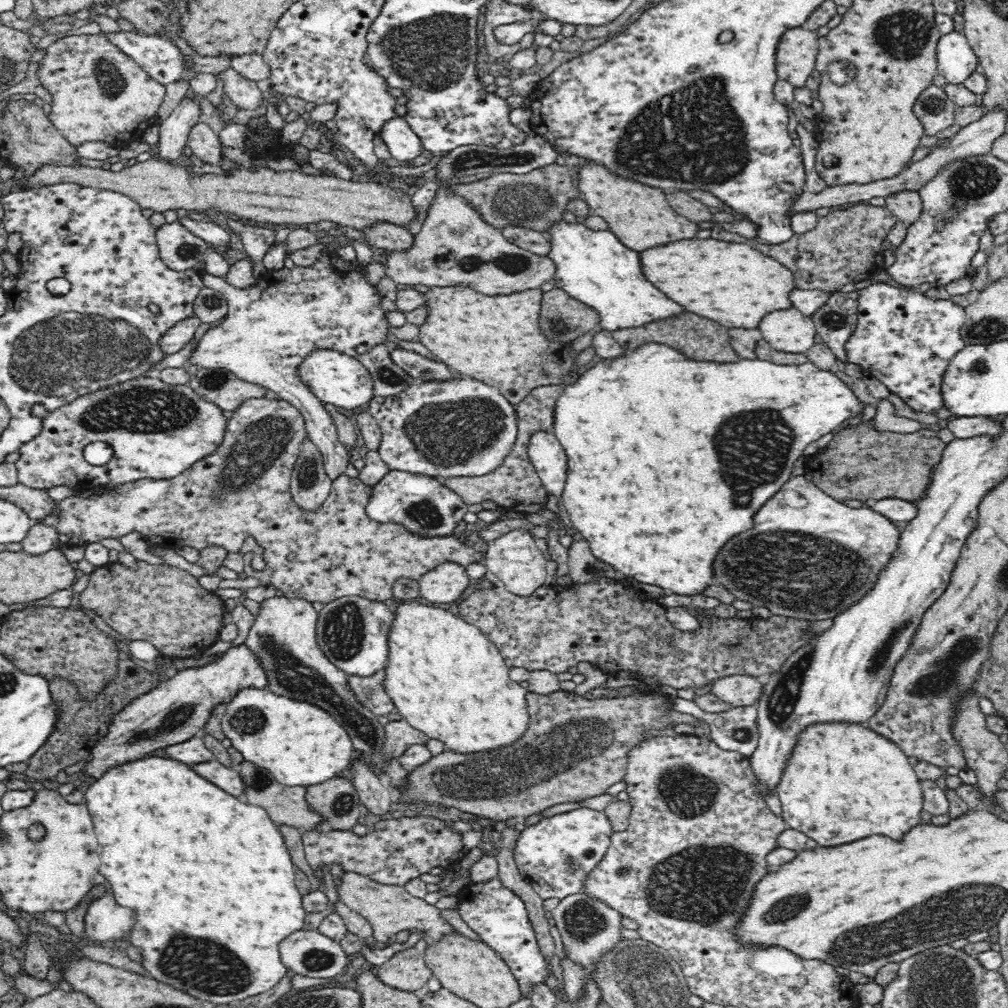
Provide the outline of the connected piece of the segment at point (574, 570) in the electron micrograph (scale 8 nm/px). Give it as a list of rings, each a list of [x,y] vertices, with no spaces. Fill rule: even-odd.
[[[574,539],[572,545],[567,548],[568,552],[568,569],[570,569],[569,575],[564,577],[558,577],[556,587],[565,588],[570,584],[576,585],[595,583],[598,580],[607,580],[607,582],[624,581],[625,576],[622,573],[616,571],[612,565],[603,562],[602,560],[594,557],[589,543],[586,539]]]

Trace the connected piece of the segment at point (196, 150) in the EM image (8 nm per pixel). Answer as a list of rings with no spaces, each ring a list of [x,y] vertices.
[[[197,123],[188,136],[187,145],[189,155],[197,159],[197,162],[219,164],[222,160],[222,148],[216,132],[213,132],[206,124]]]

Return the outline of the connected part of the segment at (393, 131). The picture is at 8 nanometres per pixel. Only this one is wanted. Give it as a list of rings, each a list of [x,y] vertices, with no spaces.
[[[396,116],[387,120],[378,135],[394,160],[414,160],[422,152],[420,138],[409,128],[403,117]]]

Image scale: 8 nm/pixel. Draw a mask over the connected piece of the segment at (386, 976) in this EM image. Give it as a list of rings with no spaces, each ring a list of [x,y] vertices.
[[[422,938],[413,947],[394,953],[389,960],[376,967],[377,977],[384,984],[404,991],[422,988],[433,976],[425,961],[427,946]]]

